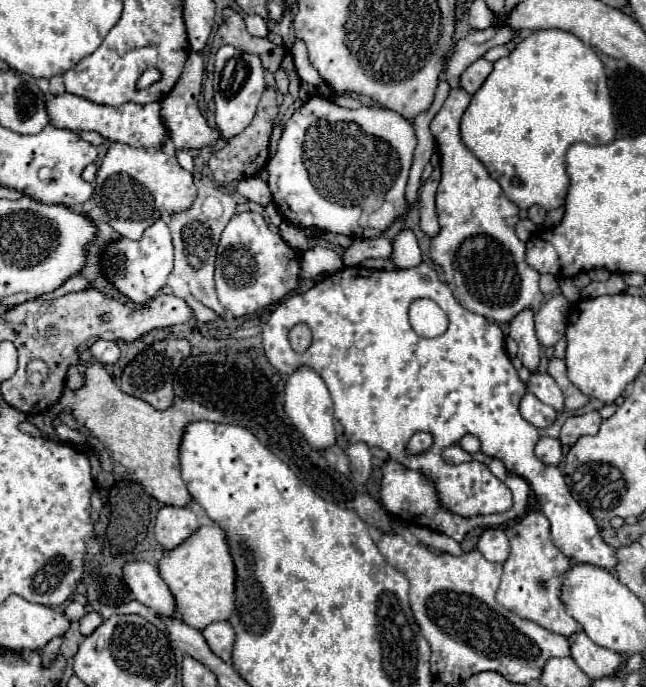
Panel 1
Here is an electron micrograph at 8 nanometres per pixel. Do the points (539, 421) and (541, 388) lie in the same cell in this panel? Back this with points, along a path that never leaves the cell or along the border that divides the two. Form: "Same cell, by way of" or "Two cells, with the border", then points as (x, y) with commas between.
Two cells, with the border (527, 392), (531, 392), (537, 399), (550, 405), (558, 412)

